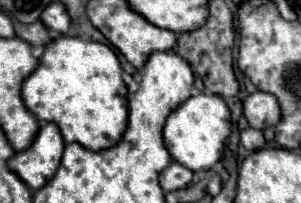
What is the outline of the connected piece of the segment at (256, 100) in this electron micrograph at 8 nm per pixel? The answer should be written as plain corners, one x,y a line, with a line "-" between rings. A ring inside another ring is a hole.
264,91
250,93
244,99
244,117
254,129
274,127
280,121
280,107
276,97

